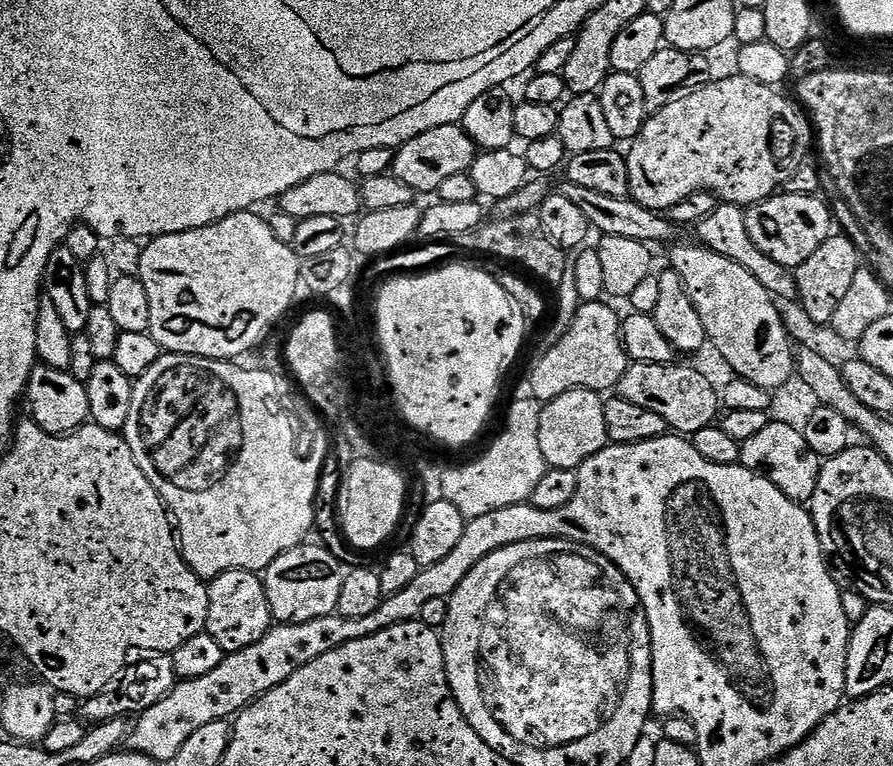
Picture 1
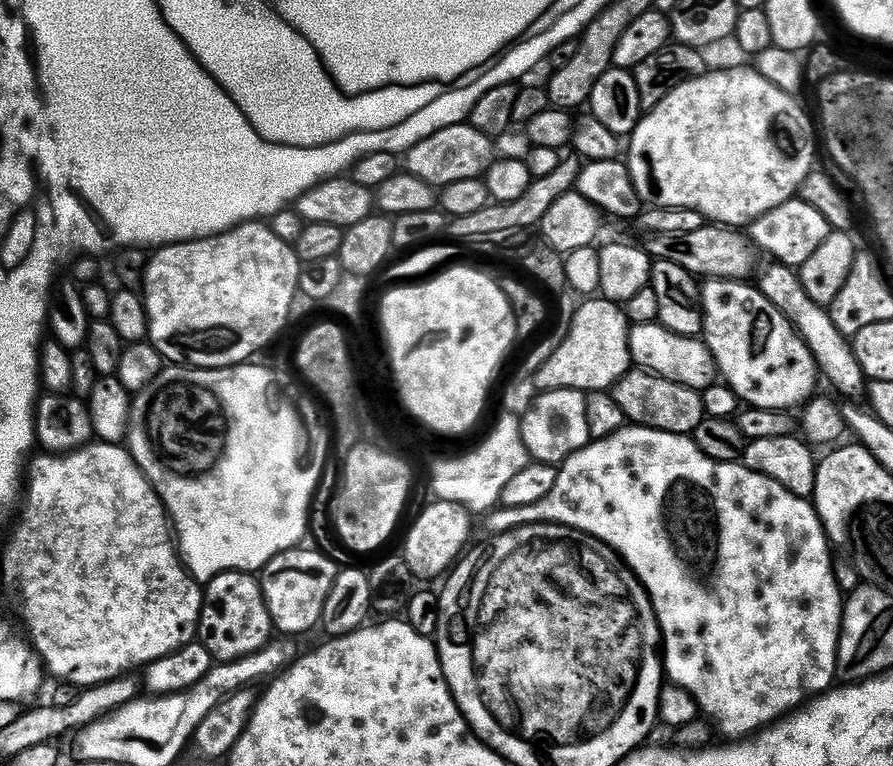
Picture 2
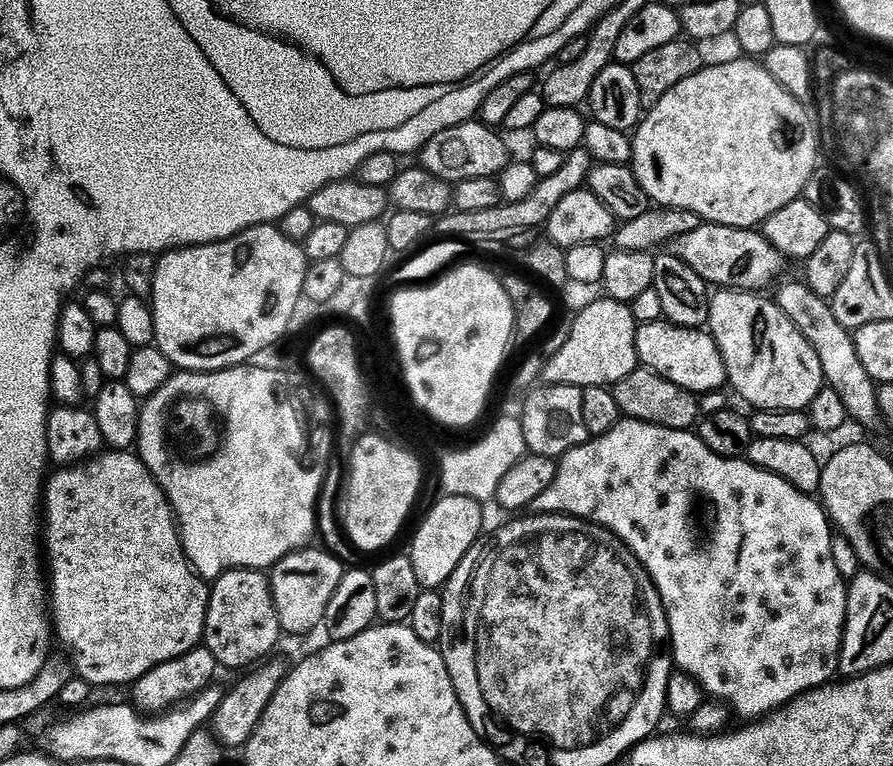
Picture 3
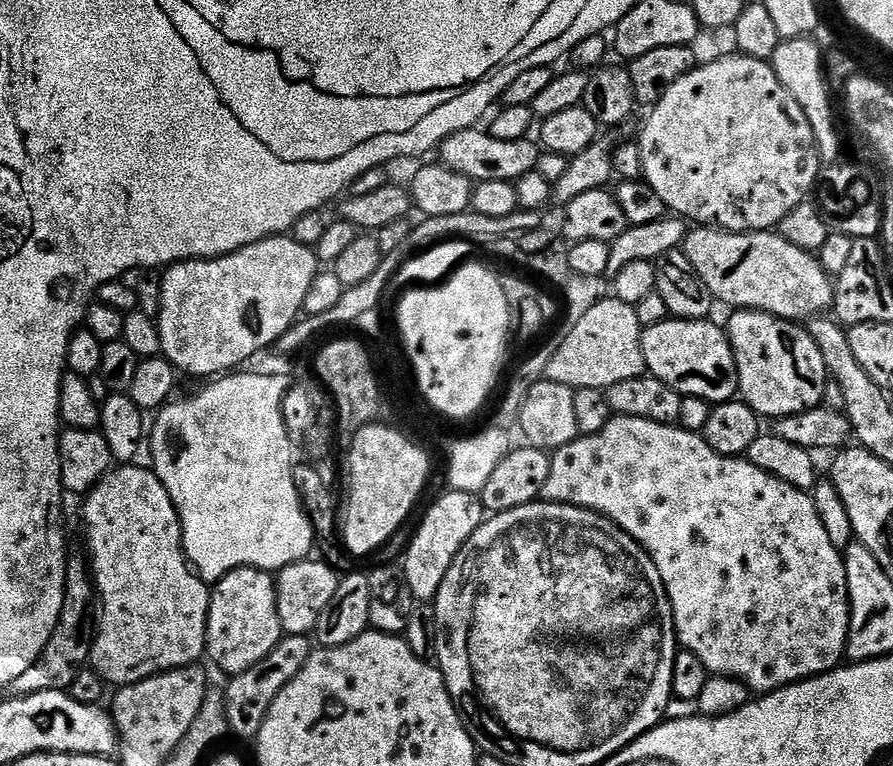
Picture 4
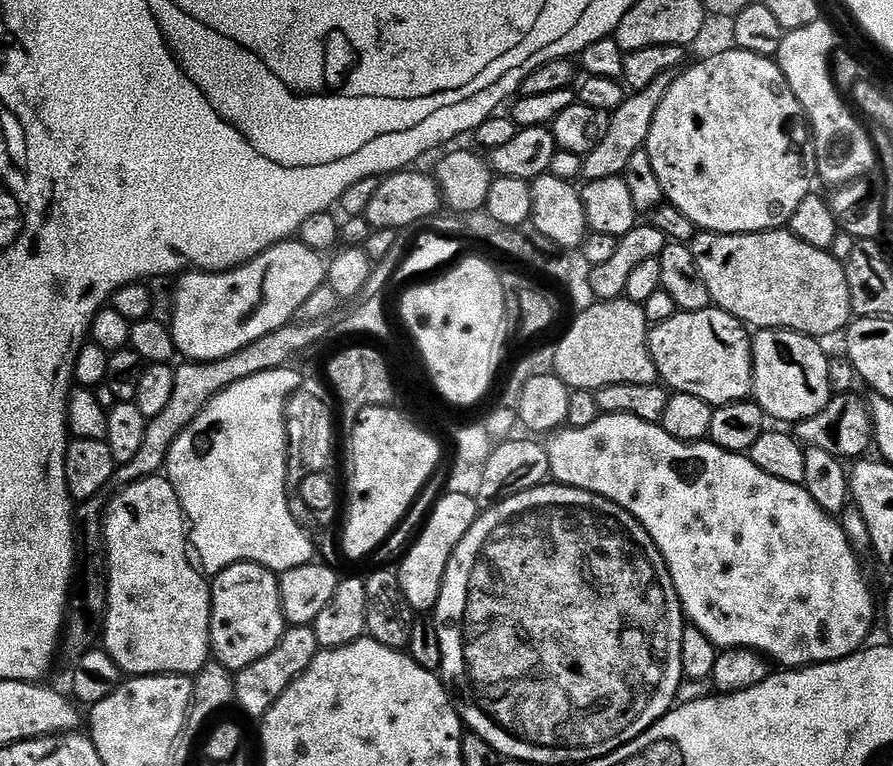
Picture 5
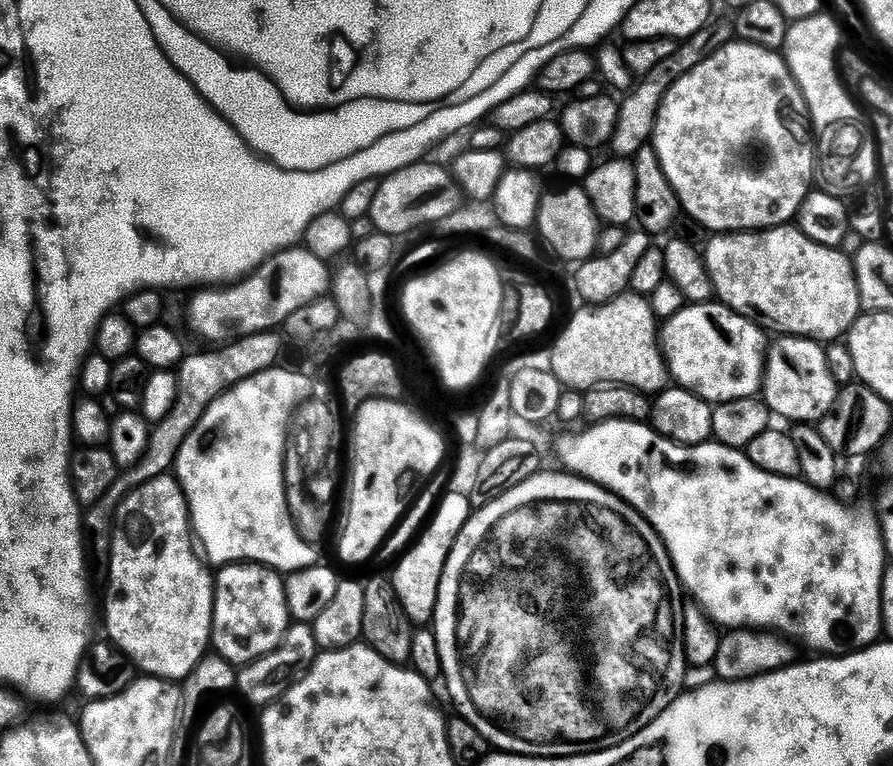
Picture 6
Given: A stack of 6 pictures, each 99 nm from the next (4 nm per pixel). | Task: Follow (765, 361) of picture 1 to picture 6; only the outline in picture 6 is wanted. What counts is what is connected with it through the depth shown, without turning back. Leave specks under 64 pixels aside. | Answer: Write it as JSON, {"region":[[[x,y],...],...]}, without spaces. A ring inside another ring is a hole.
{"region":[[[781,335],[780,340],[771,345],[764,370],[764,383],[762,385],[762,399],[768,409],[777,417],[801,424],[812,424],[821,420],[834,406],[838,386],[834,382],[834,374],[830,374],[830,366],[826,366],[824,348],[815,340],[805,340],[803,336]]]}

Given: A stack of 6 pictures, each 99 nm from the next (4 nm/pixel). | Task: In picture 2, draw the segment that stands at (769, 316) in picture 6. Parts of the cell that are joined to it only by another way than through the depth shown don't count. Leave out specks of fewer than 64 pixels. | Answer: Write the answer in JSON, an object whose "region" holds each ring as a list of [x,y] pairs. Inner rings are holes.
{"region":[[[705,226],[698,230],[677,232],[652,232],[642,240],[642,247],[653,261],[678,262],[697,278],[747,281],[748,275],[752,272],[753,249],[749,241],[745,237],[744,241],[740,235],[737,229],[727,226]]]}

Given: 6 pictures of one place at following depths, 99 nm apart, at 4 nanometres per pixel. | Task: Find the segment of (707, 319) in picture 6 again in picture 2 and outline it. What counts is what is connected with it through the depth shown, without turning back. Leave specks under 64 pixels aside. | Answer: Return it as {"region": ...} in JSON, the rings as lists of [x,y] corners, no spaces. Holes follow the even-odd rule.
{"region":[[[632,324],[628,333],[632,363],[637,368],[658,374],[662,378],[670,378],[670,382],[678,382],[691,388],[708,389],[718,376],[716,359],[703,339],[695,336],[674,334],[663,324]]]}

